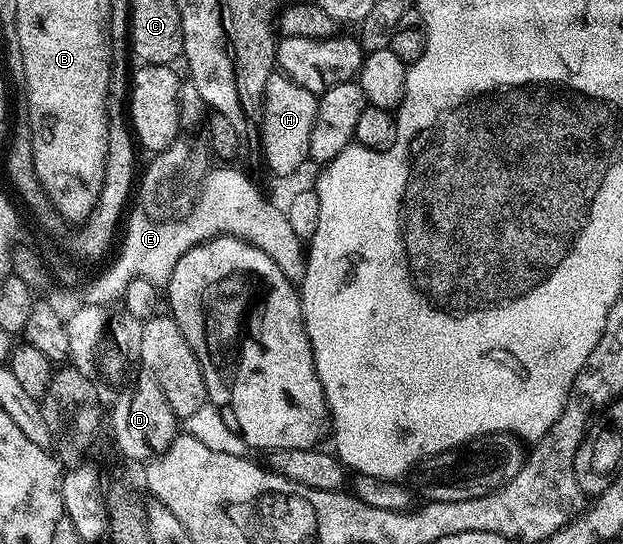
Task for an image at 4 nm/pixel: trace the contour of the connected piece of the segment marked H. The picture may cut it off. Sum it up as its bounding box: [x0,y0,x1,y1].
[262,73,319,179]

